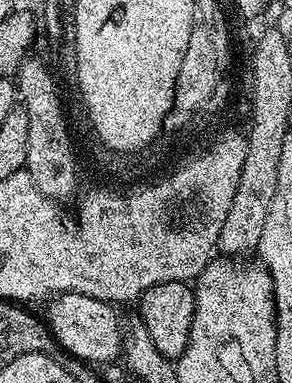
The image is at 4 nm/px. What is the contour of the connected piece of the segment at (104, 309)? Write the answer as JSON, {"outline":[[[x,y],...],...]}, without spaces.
{"outline":[[[67,291],[55,296],[48,305],[47,327],[67,354],[83,359],[89,365],[107,365],[121,358],[122,319],[120,323],[116,316],[117,308],[113,304],[86,297],[82,293]]]}

